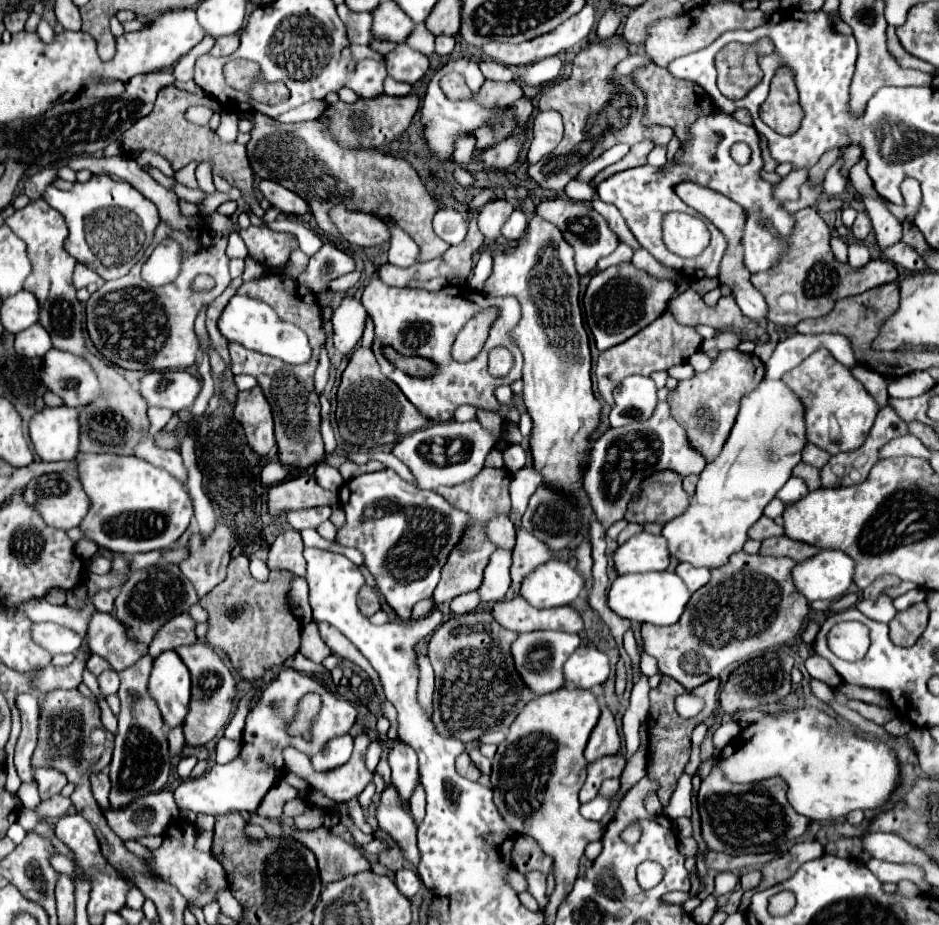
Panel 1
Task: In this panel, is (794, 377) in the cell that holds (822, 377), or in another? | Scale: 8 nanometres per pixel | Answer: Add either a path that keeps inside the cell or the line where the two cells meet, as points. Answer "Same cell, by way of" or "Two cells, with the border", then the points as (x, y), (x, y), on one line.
Same cell, by way of (803, 370)

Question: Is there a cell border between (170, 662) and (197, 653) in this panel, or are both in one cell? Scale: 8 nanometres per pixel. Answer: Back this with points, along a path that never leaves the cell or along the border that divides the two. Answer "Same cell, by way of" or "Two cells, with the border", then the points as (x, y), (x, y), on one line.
Two cells, with the border (175, 650), (180, 655), (180, 658), (182, 658), (184, 664), (188, 667), (188, 670), (191, 674), (191, 700), (189, 703), (189, 712), (182, 726)

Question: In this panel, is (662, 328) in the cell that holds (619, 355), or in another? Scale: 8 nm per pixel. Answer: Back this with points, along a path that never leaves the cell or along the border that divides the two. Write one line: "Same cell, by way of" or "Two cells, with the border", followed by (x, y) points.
Same cell, by way of (642, 351)

